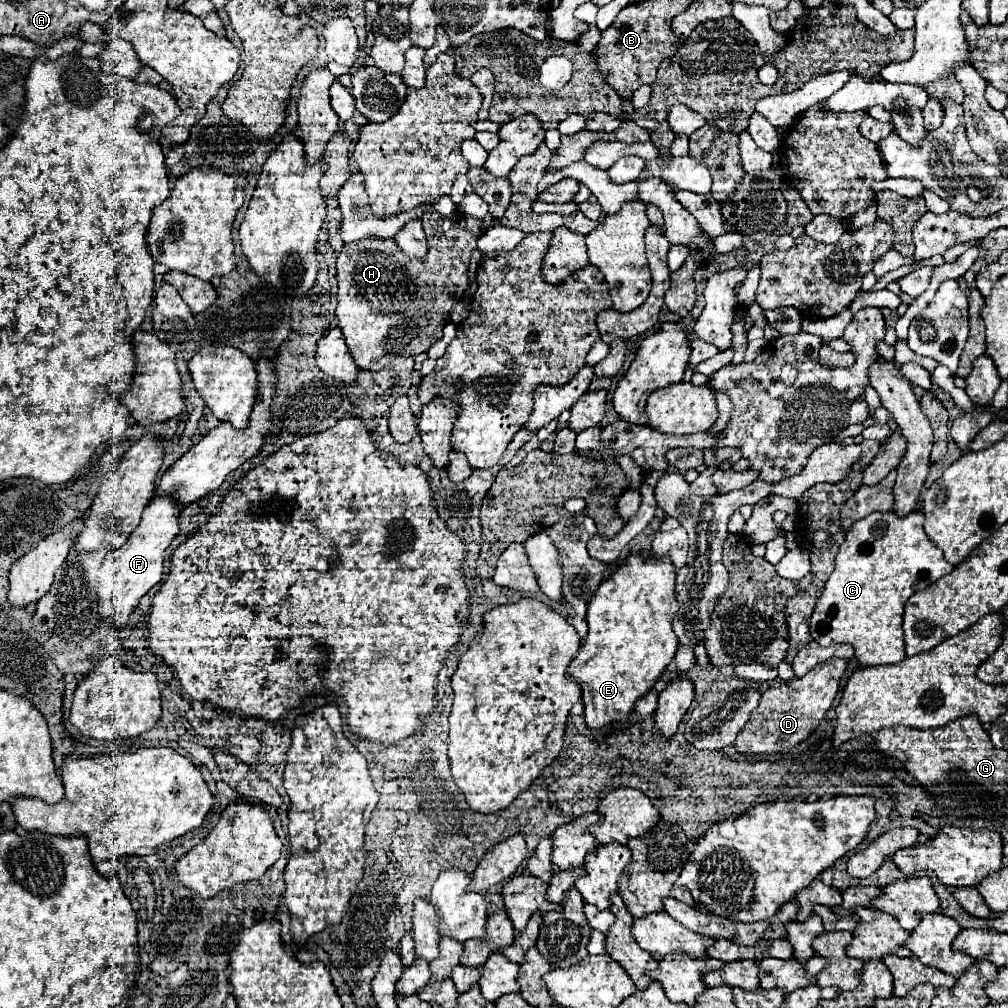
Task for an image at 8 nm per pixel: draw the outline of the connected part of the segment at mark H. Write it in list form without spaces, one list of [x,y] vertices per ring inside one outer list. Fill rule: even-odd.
[[[459,210],[451,216],[425,212],[421,220],[429,244],[425,260],[409,258],[393,240],[377,238],[345,244],[337,258],[339,304],[335,318],[361,370],[377,372],[397,356],[427,352],[441,338],[441,330],[449,322],[449,310],[469,286],[469,262],[478,236],[465,230],[465,216]]]

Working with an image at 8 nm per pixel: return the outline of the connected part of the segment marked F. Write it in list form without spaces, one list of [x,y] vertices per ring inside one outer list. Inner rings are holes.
[[[155,496],[143,510],[143,518],[131,532],[129,540],[121,548],[107,554],[97,586],[97,596],[99,614],[107,620],[113,620],[115,628],[123,628],[127,624],[141,596],[145,596],[145,592],[149,592],[149,588],[161,580],[165,548],[179,534],[179,514],[181,508],[177,508],[177,502],[171,496]]]

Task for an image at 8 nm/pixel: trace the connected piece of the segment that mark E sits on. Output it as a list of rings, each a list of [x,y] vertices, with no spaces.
[[[629,556],[595,592],[587,608],[589,634],[579,654],[569,664],[569,674],[581,686],[581,698],[585,706],[585,724],[589,730],[605,728],[611,722],[627,720],[635,702],[651,692],[659,676],[665,672],[667,664],[675,658],[677,636],[673,632],[673,618],[677,614],[675,598],[675,568],[669,560],[655,562],[641,556]]]

